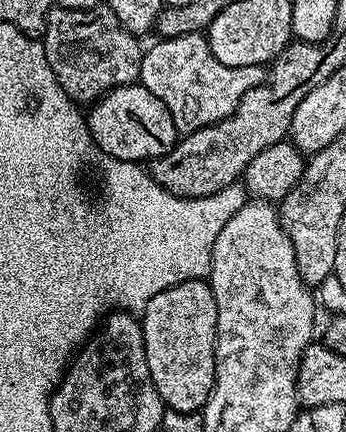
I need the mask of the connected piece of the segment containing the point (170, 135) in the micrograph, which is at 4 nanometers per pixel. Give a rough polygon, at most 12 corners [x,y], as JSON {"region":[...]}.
{"region":[[140,84],[87,110],[106,158],[148,163],[171,152],[175,120]]}

